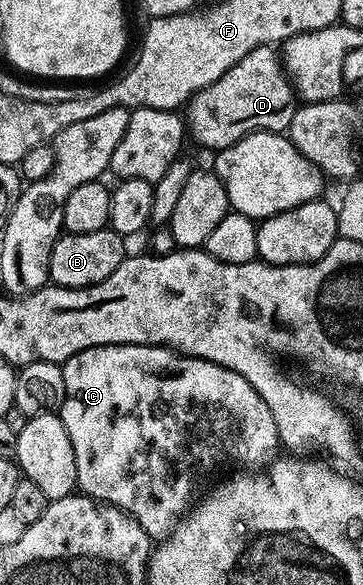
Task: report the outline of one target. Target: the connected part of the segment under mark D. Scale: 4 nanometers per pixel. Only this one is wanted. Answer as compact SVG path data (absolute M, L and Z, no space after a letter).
M272 46L256 47L223 77L202 91L197 91L187 104L187 131L205 147L220 149L238 143L253 131L288 132L295 110L295 92L284 70L282 60Z

